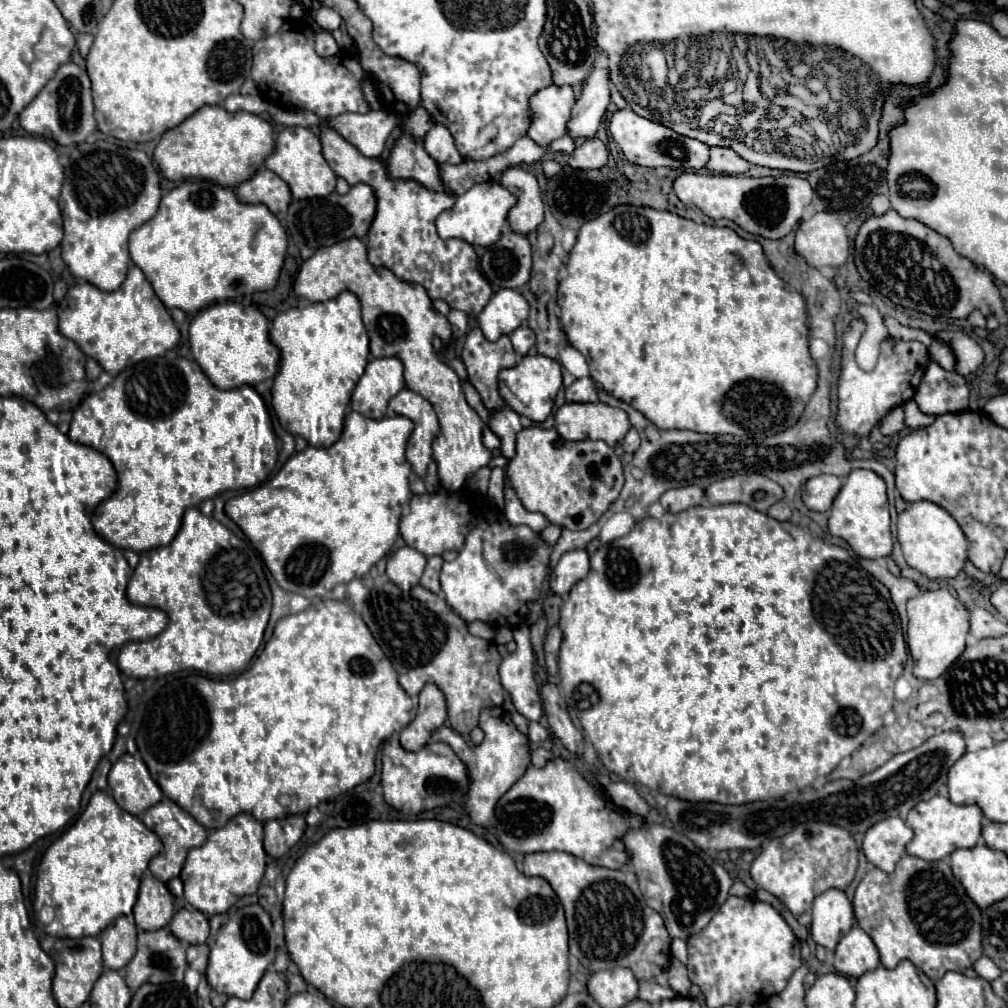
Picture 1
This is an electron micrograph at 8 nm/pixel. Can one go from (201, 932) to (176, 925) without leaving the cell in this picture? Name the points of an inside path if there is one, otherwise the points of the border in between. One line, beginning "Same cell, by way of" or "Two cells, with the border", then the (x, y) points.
Same cell, by way of (182, 927)

